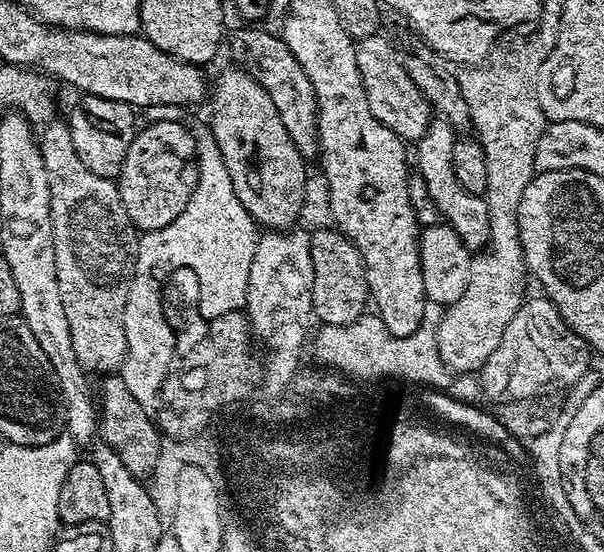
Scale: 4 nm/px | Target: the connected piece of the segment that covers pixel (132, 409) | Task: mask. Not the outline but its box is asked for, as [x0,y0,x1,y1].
[100,375,163,475]

